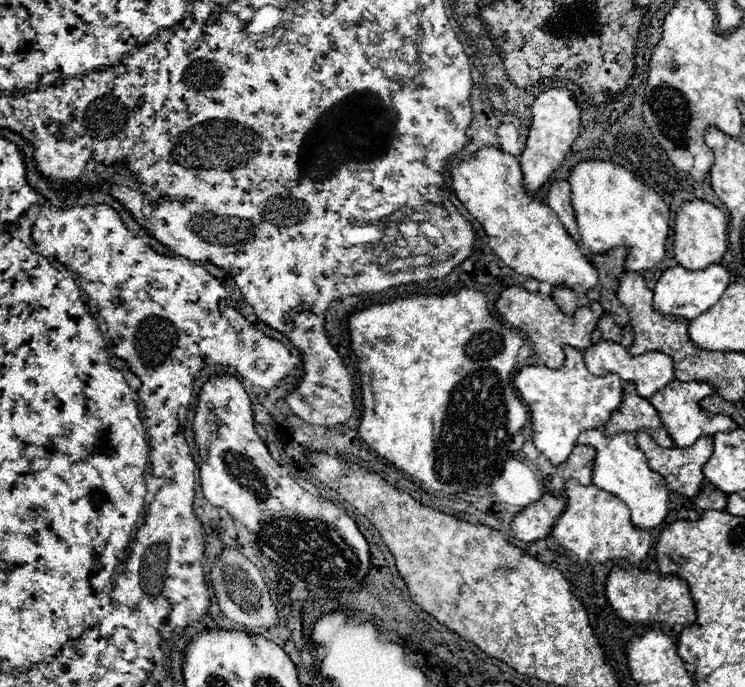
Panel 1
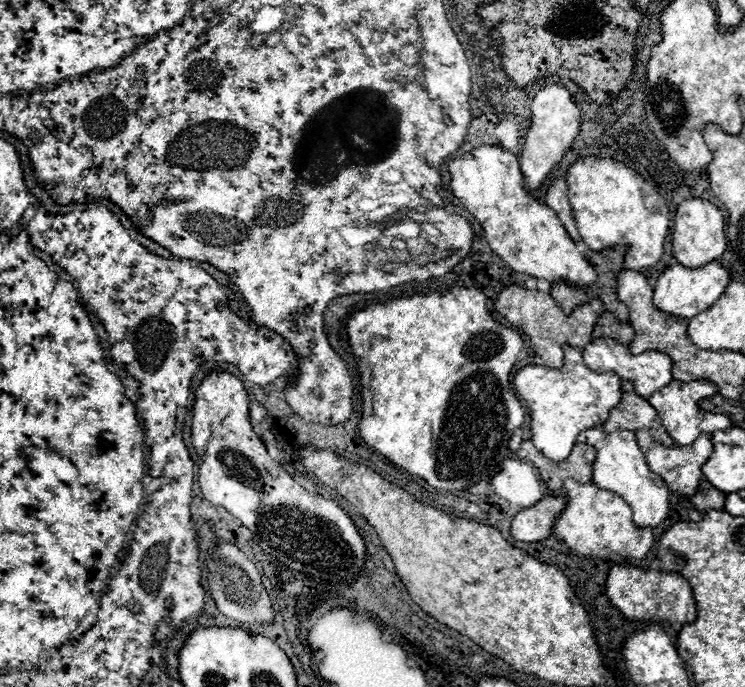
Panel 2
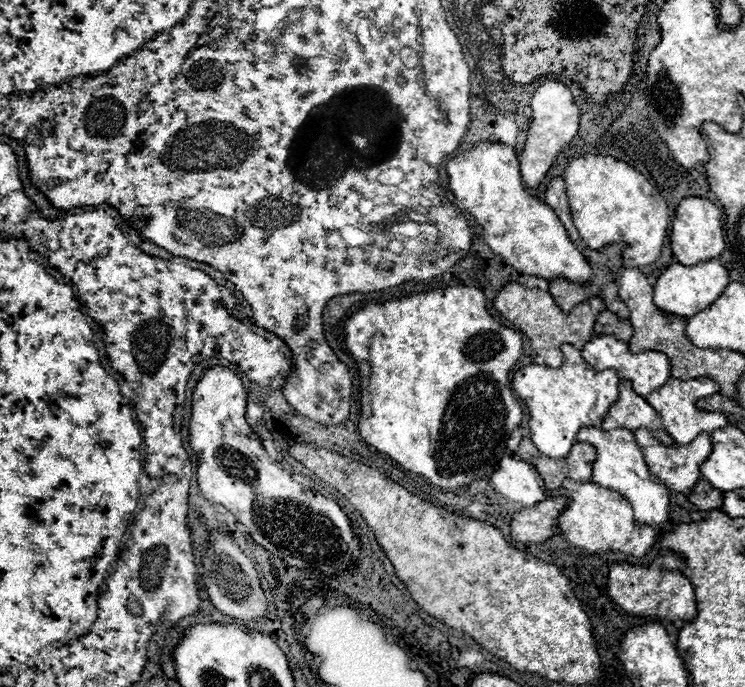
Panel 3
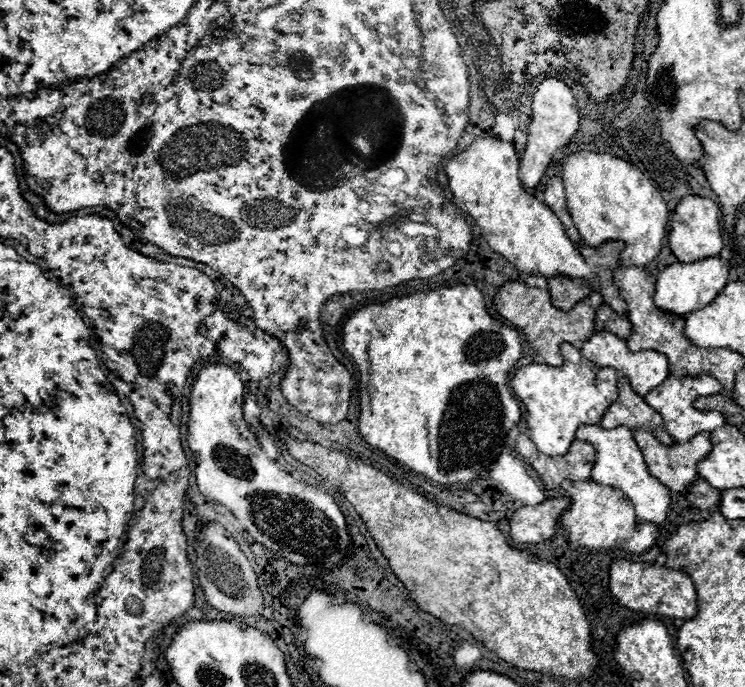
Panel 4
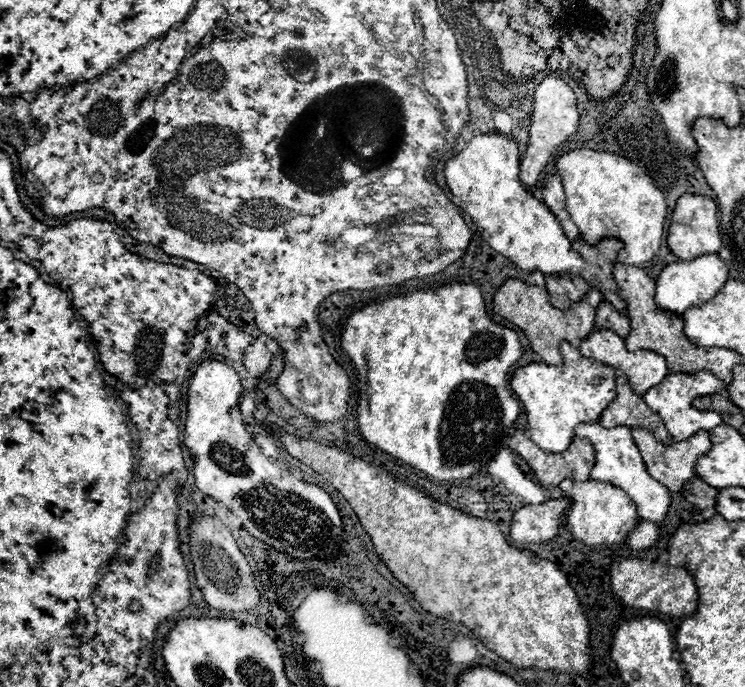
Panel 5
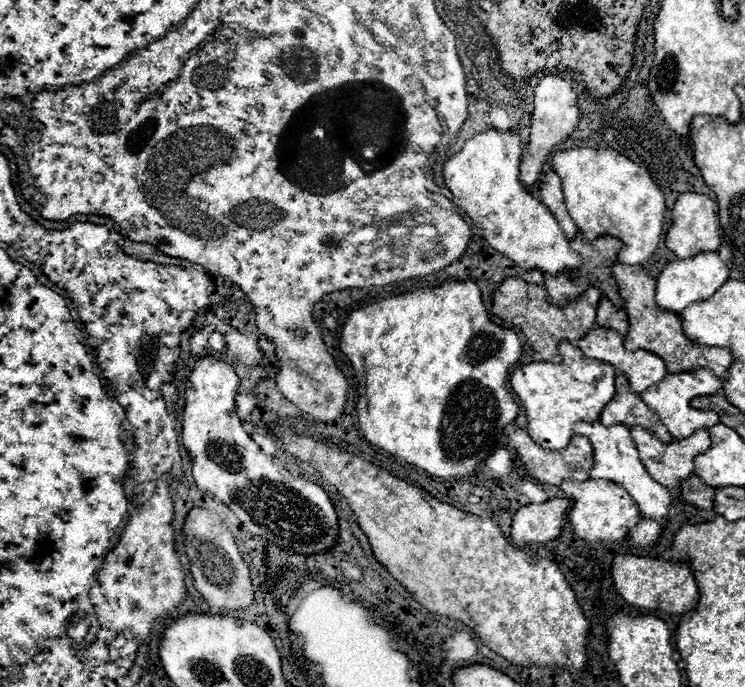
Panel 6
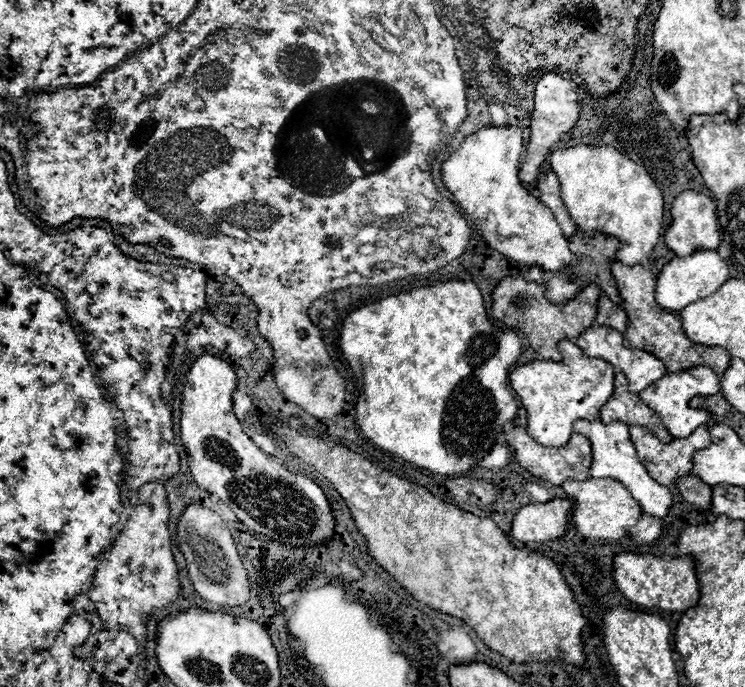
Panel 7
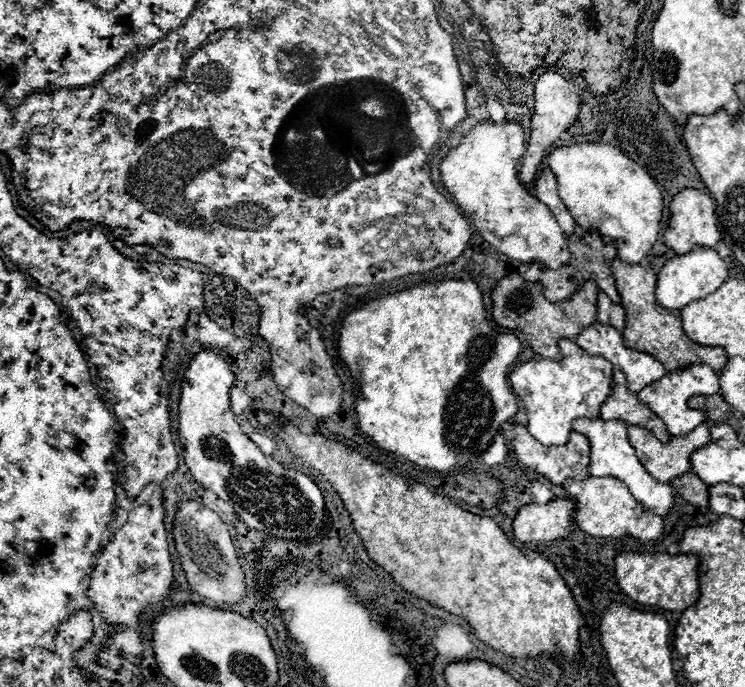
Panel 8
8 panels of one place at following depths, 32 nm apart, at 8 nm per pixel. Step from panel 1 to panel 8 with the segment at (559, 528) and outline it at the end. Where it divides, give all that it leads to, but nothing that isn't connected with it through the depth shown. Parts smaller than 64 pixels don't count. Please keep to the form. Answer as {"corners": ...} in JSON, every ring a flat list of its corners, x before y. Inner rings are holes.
{"corners":[[602,476,588,480,564,480,562,488,572,496,576,502,576,526,594,538,620,538,620,536,634,536,642,540,654,540,664,532,664,520,662,516,648,512,644,506,638,504,638,500,630,494,624,482]]}

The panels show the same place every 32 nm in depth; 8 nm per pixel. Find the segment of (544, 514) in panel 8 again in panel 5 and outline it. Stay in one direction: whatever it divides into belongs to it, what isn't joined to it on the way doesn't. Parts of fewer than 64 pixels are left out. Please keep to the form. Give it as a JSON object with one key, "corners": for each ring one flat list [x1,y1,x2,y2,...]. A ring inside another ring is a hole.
{"corners":[[556,498,556,500,546,500,536,506,524,506,516,510,512,518,512,530,510,536,514,542,546,542,558,536,560,526,564,522,564,512,570,508,568,498]]}

